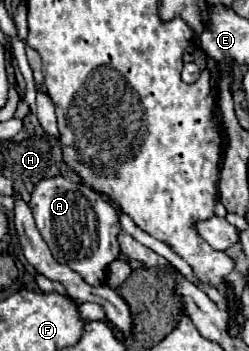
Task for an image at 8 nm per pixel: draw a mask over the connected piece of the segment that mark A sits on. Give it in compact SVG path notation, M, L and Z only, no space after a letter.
M50 177L36 183L30 195L30 209L42 239L52 251L52 257L80 273L88 285L102 285L106 281L108 265L120 257L120 245L116 239L120 233L120 221L114 207L78 181Z

